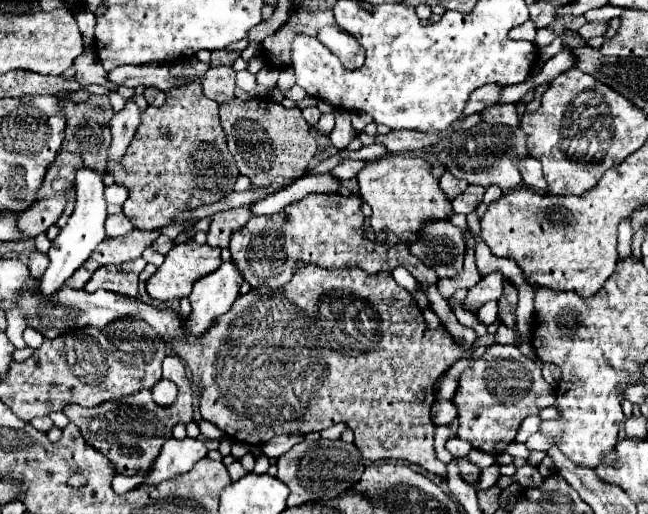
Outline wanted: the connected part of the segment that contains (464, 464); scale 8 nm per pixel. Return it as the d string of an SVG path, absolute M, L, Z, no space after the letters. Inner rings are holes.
M466 457L458 459L458 463L460 463L460 473L462 473L462 479L464 479L464 481L468 481L468 483L474 483L474 481L476 481L476 477L478 477L478 473L480 473L480 469L478 469L476 465L468 463L468 461L466 461Z

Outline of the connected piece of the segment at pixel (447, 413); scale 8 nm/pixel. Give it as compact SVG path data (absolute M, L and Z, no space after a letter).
M444 399L434 401L434 405L432 405L434 425L450 425L456 419L456 415L458 415L458 411L452 401L444 401Z

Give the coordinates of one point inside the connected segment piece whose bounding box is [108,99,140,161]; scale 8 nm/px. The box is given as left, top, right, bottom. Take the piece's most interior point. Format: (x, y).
(123, 124)

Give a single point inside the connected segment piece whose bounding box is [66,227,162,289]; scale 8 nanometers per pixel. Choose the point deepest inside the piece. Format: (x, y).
(118, 249)

